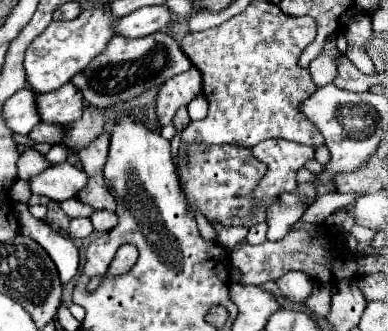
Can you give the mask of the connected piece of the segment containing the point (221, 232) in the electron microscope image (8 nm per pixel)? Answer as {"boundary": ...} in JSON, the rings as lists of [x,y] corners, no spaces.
{"boundary":[[[214,226],[214,228],[218,232],[218,244],[226,252],[232,252],[234,246],[240,244],[248,234],[248,228],[244,228],[244,226],[234,226],[234,228],[218,228],[218,226]]]}

